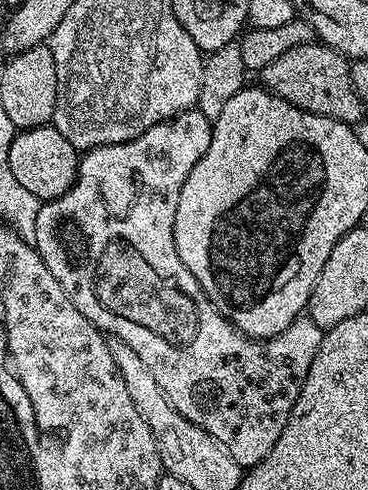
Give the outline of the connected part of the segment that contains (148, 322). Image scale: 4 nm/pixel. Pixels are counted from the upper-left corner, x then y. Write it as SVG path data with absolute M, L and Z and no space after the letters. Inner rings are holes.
M199 109L186 110L176 118L159 122L133 140L121 144L94 146L93 149L86 151L80 157L79 175L75 177L73 188L69 188L69 192L65 192L65 196L40 205L37 212L37 228L35 229L33 245L38 250L45 268L49 268L49 272L53 272L57 284L61 284L61 288L65 288L69 300L73 300L75 307L98 330L106 332L112 338L123 340L129 348L133 348L133 352L137 352L139 359L145 363L145 368L149 368L153 380L157 380L157 384L161 384L161 392L165 392L169 404L173 404L173 408L177 412L181 412L181 416L185 416L185 420L197 424L197 428L209 432L209 436L213 436L213 440L225 444L225 448L229 448L229 456L233 456L233 460L237 460L239 466L250 468L261 460L265 460L265 456L269 456L273 444L277 444L277 436L281 436L285 424L289 420L289 412L293 412L293 404L297 404L301 384L305 384L305 376L309 376L309 364L313 364L313 356L317 356L317 348L321 348L321 340L325 332L317 324L313 324L311 318L301 316L297 320L293 320L293 324L289 324L289 328L285 328L285 332L281 332L277 336L262 340L251 338L240 332L225 316L221 316L221 312L217 312L217 308L211 303L209 296L205 296L201 284L197 284L193 272L189 272L189 268L185 268L185 264L181 264L181 256L177 256L177 244L173 236L173 224L177 216L177 200L181 196L181 188L185 188L185 180L189 180L189 172L193 172L193 164L197 164L197 160L201 160L201 156L205 156L205 151L209 149L212 125L213 122L203 116ZM117 232L123 234L123 238L127 238L127 244L125 242L117 244ZM101 238L105 242L103 254L101 254L101 248L97 248L101 244Z

